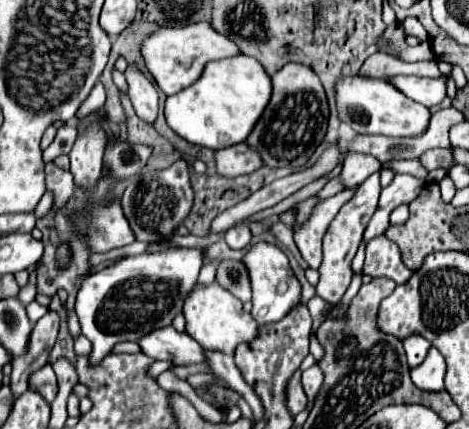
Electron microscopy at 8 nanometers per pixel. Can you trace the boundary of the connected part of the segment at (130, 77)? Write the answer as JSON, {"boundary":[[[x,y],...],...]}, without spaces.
{"boundary":[[[130,64],[124,74],[128,82],[128,96],[132,100],[136,114],[146,122],[154,122],[158,114],[158,92],[154,82],[134,64]]]}

